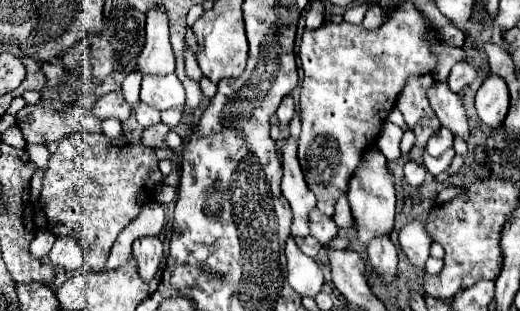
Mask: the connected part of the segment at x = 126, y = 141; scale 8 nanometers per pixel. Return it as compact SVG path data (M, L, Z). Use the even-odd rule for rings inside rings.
M124 128L118 138L106 138L102 134L70 134L56 152L50 156L48 170L42 178L40 204L48 220L48 230L56 238L76 236L84 248L86 264L90 270L102 272L110 254L110 248L118 234L80 234L90 228L118 228L118 224L132 222L132 168L134 168L134 218L142 212L142 206L152 200L154 190L162 184L164 176L158 170L158 156L152 148L142 146L142 130ZM96 184L100 196L90 196L88 186Z

